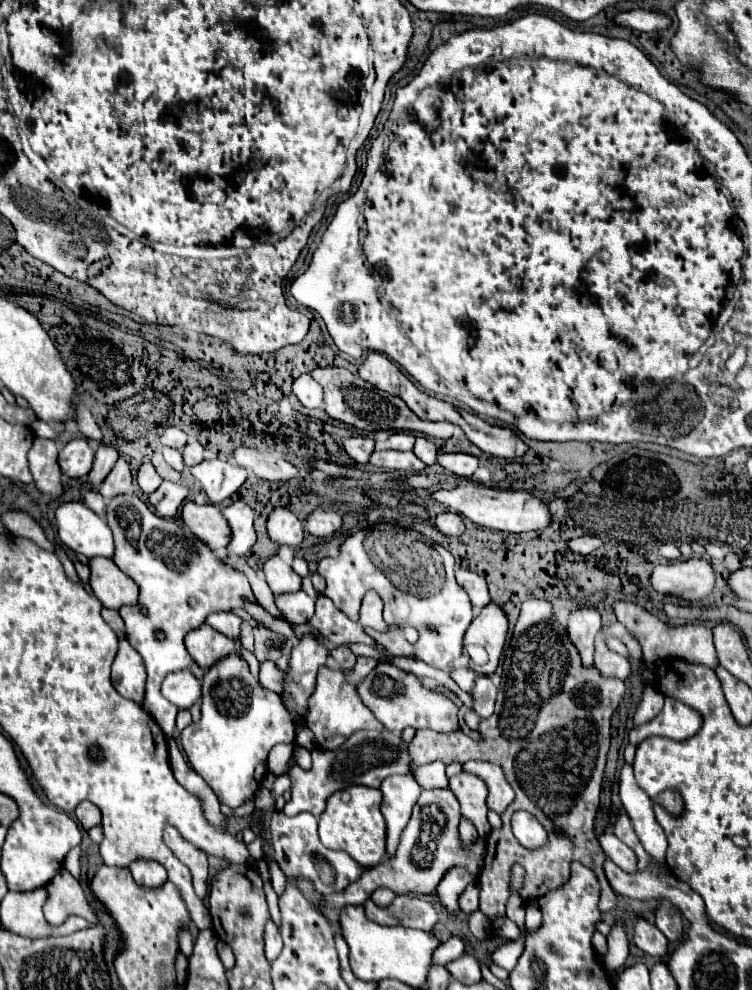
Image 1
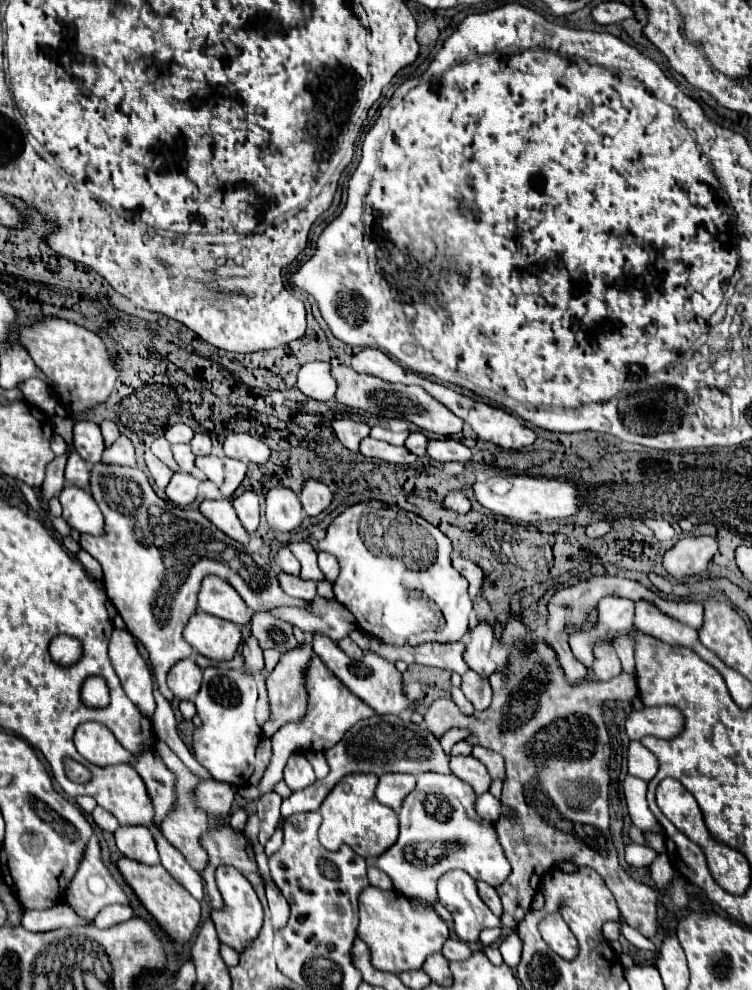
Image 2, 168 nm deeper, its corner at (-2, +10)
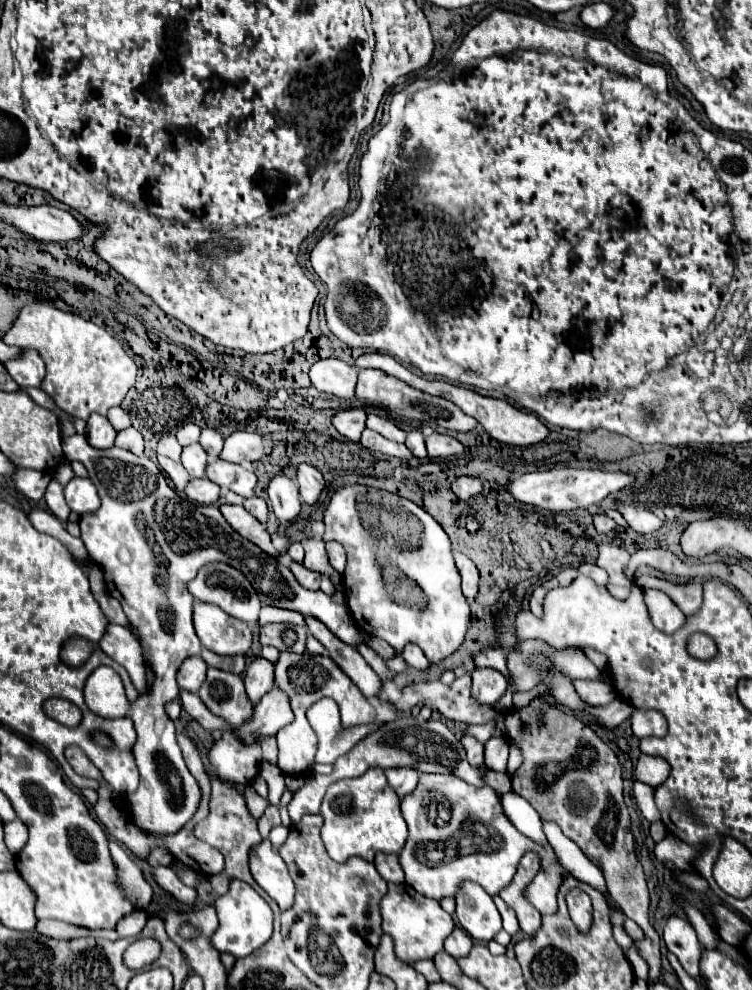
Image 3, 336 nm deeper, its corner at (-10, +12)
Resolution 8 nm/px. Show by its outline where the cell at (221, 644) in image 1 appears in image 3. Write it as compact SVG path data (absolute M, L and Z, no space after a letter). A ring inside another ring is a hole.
M195 601L193 625L201 645L217 655L245 655L251 649L253 633L249 625L227 615L217 605Z

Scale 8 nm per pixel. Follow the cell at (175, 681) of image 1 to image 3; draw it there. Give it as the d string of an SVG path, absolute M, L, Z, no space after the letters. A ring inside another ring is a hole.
M195 655L195 657L185 659L183 665L179 667L177 683L181 689L197 693L201 683L205 681L205 675L207 675L207 663L199 655Z

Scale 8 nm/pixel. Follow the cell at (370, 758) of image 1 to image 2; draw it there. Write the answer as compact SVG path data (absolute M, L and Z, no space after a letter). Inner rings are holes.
M373 715L369 719L359 721L353 729L349 729L349 733L345 733L345 737L335 747L325 751L325 757L327 757L327 763L331 769L329 775L301 791L293 791L291 797L283 799L283 803L281 803L283 819L293 813L317 811L321 801L339 783L339 779L343 779L349 773L355 773L355 771L375 773L375 775L393 773L393 771L411 773L411 775L419 775L425 771L435 771L435 773L443 773L443 775L451 773L449 757L441 749L437 737L425 725L415 725L413 721L403 721L403 719L399 721L397 715Z

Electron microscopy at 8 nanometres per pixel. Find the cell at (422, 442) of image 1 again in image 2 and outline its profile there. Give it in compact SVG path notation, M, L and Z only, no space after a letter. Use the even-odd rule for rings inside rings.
M411 433L409 437L407 437L407 441L405 441L405 447L413 453L413 455L417 455L417 457L423 457L425 455L425 449L427 449L427 437L423 435L423 433Z

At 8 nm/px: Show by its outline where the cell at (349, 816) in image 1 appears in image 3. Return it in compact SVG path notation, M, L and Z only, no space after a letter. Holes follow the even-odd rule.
M379 767L369 769L357 779L341 779L333 783L323 799L321 815L325 819L321 839L329 857L337 863L347 861L353 855L373 861L375 853L401 853L407 841L407 823L399 809L399 797L387 785L385 773Z

